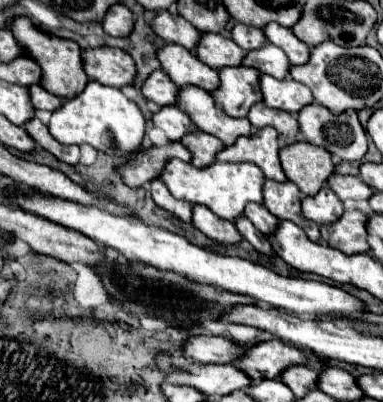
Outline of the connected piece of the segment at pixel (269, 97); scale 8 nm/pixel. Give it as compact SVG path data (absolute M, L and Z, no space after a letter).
M263 74L261 92L263 92L263 100L269 108L285 110L291 114L297 114L301 108L315 102L315 98L311 96L311 90L291 78L275 80L275 78Z

